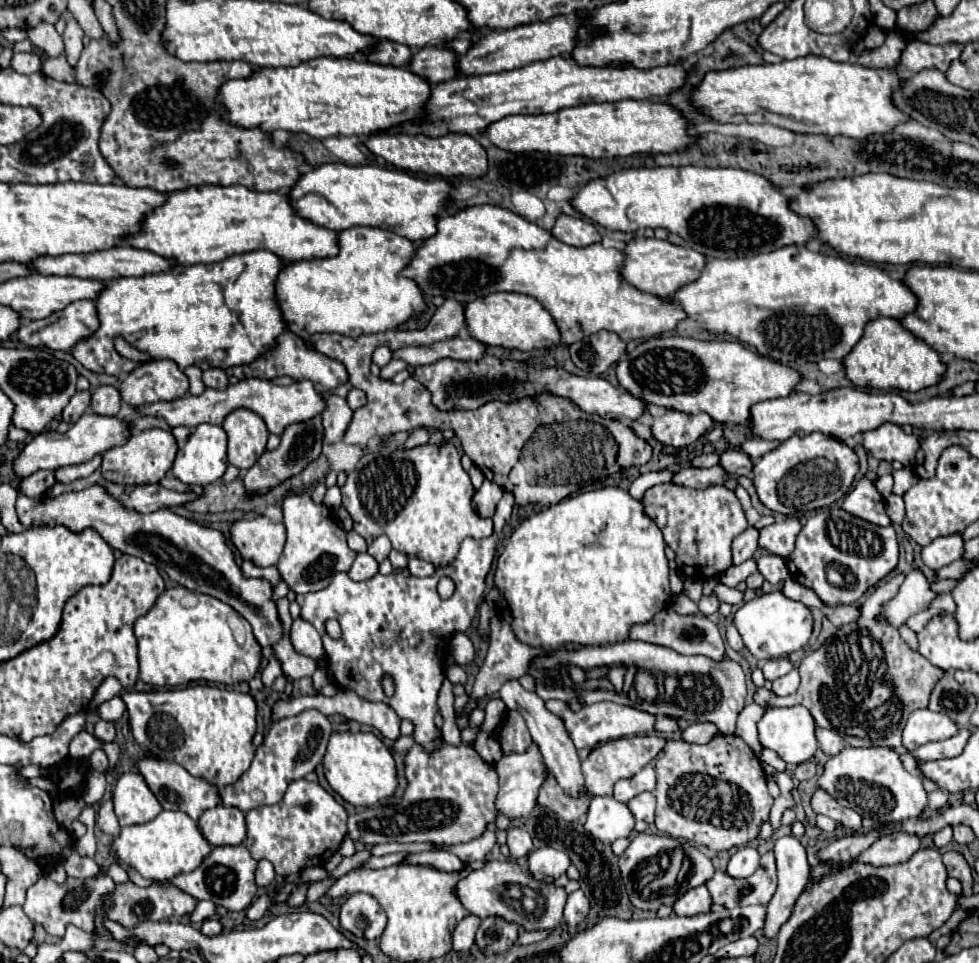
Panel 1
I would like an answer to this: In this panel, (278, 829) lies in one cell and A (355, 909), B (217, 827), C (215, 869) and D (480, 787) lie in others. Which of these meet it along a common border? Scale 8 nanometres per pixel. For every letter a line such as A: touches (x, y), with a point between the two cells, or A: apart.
A: apart
B: touches (245, 827)
C: touches (250, 852)
D: touches (347, 826)

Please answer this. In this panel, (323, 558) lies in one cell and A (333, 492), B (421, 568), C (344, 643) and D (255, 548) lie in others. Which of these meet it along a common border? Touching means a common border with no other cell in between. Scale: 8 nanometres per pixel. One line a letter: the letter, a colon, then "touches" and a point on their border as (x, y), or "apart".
A: touches (328, 507)
B: apart
C: touches (325, 586)
D: touches (284, 543)

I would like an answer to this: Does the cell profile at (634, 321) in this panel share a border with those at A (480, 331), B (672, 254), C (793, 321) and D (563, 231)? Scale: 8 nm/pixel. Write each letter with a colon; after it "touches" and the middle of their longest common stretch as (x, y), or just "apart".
A: touches (530, 296)
B: touches (637, 286)
C: touches (682, 307)
D: touches (571, 244)

